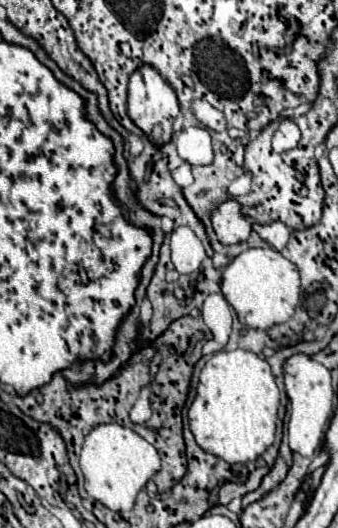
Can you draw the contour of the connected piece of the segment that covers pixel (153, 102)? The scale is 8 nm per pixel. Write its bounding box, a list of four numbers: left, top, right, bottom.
[127,67,179,147]

